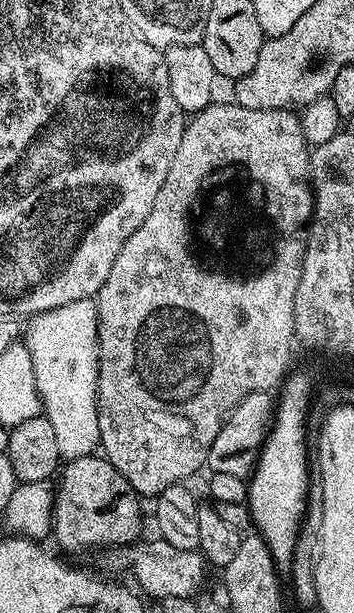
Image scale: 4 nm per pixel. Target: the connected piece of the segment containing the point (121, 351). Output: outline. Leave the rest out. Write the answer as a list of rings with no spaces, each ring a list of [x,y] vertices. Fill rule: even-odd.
[[[214,101],[186,122],[179,149],[175,149],[175,161],[171,161],[171,169],[167,169],[167,181],[163,181],[163,189],[159,189],[159,197],[155,197],[151,213],[147,213],[147,217],[143,217],[143,225],[127,237],[123,249],[119,249],[119,257],[115,257],[115,265],[111,265],[111,273],[107,273],[107,281],[103,281],[95,296],[99,447],[104,458],[115,465],[123,477],[127,477],[138,496],[155,497],[172,483],[189,481],[200,467],[206,466],[211,441],[215,441],[215,433],[219,433],[225,418],[237,403],[247,397],[247,393],[272,392],[280,388],[295,344],[293,310],[301,280],[307,228],[312,218],[311,151],[303,137],[300,118],[292,110],[247,109],[232,101]]]

